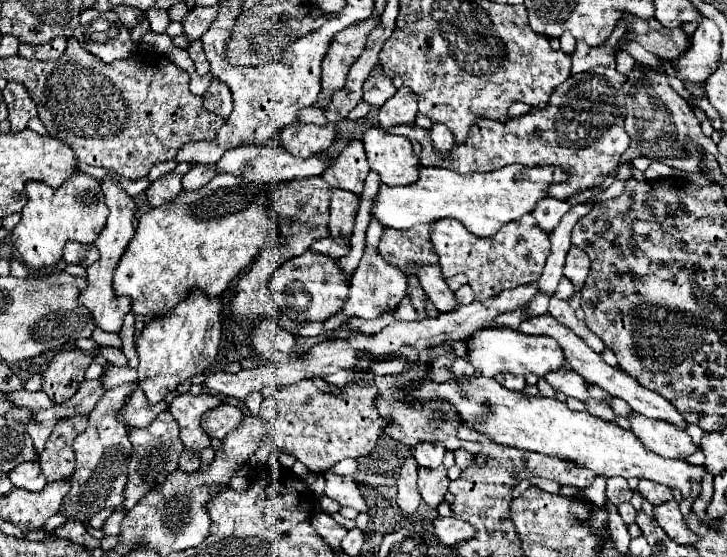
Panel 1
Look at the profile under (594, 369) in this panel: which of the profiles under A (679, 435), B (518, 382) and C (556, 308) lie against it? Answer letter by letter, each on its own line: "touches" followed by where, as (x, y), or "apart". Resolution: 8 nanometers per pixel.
A: touches (659, 419)
B: apart
C: touches (574, 332)

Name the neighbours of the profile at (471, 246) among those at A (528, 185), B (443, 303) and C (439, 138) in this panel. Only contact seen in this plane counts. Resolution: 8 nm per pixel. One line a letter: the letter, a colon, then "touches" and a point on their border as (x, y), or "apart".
A: touches (473, 233)
B: touches (441, 270)
C: apart

